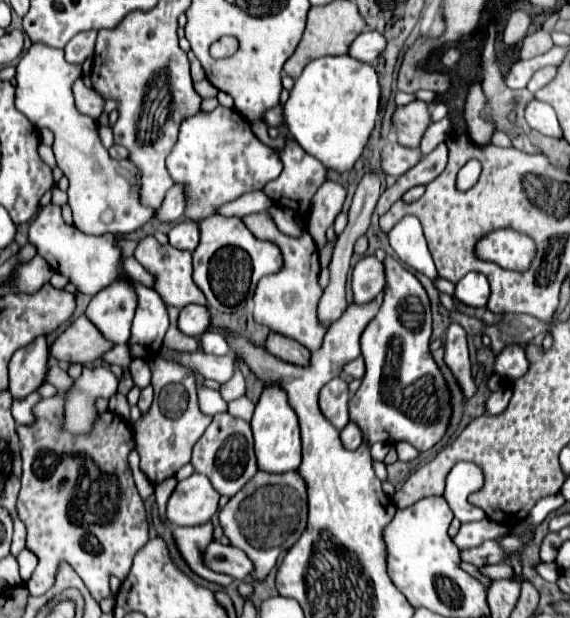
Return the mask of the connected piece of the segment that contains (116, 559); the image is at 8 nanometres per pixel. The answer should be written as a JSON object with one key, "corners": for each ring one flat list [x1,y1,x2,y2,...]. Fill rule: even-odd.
{"corners":[[40,398,34,406,34,424,18,426,18,438,22,446,22,488,18,494,16,510,18,518,26,526,26,548,36,554,38,566,30,580,24,584,32,596,44,594,56,576,58,562,66,560,84,580,90,594,100,602,108,598,110,576,126,578,132,566,132,558,148,542,148,520,144,502,134,486,132,470,128,466,128,452,134,448,134,434,130,424,120,416,106,412,100,414,94,430,88,436,72,436,62,430,62,398]]}

